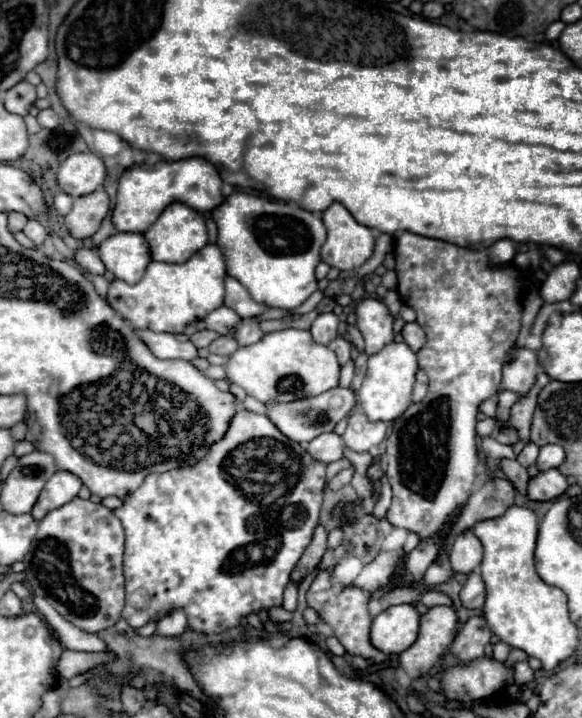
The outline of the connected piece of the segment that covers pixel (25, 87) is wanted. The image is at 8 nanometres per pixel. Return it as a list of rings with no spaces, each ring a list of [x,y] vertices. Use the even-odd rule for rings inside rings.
[[[20,81],[18,85],[14,85],[14,89],[8,89],[4,93],[4,107],[16,115],[28,115],[34,101],[36,101],[36,87],[30,85],[28,81]]]

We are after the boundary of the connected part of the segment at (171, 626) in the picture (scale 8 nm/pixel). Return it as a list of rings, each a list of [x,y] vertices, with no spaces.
[[[172,609],[168,615],[164,615],[160,621],[158,621],[158,633],[160,635],[182,635],[184,627],[186,627],[186,613],[182,609]]]

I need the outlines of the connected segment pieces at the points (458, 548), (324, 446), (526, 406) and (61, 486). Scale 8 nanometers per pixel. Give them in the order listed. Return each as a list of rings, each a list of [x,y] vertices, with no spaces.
[[[466,529],[460,533],[450,549],[450,565],[454,573],[472,573],[478,569],[482,561],[482,543],[480,539],[472,533],[472,529]]]
[[[322,433],[316,439],[312,439],[306,447],[306,451],[322,463],[332,463],[342,459],[342,451],[344,451],[344,443],[342,437],[338,437],[336,433]]]
[[[540,371],[538,377],[536,377],[536,383],[532,385],[532,389],[530,389],[526,395],[522,395],[522,397],[514,403],[514,407],[512,407],[512,411],[510,411],[510,423],[512,423],[512,427],[518,431],[518,435],[520,435],[520,439],[522,439],[524,443],[528,443],[528,439],[530,439],[530,423],[532,423],[532,413],[534,413],[534,409],[536,409],[536,397],[538,397],[540,389],[542,389],[548,381],[550,381],[550,377],[548,377],[544,371]]]
[[[56,471],[44,485],[34,509],[32,509],[32,517],[36,521],[40,521],[48,511],[72,501],[78,491],[82,487],[82,481],[70,473],[70,471]]]

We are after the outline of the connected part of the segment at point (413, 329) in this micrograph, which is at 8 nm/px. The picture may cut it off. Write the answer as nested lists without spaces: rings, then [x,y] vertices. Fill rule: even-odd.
[[[406,323],[402,327],[402,337],[404,337],[404,343],[410,345],[410,349],[416,353],[418,349],[422,349],[422,345],[426,343],[426,335],[422,331],[422,327],[418,323]]]

